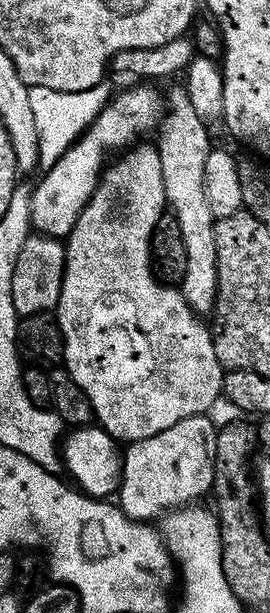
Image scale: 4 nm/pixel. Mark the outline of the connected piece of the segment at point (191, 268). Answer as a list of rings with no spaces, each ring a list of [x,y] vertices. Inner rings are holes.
[[[177,87],[166,93],[166,112],[158,125],[158,148],[162,159],[162,183],[166,187],[166,205],[182,227],[182,243],[186,243],[186,275],[182,292],[186,303],[197,315],[208,315],[216,307],[216,222],[206,199],[204,172],[210,152],[209,126],[201,120],[190,103],[187,89]]]

